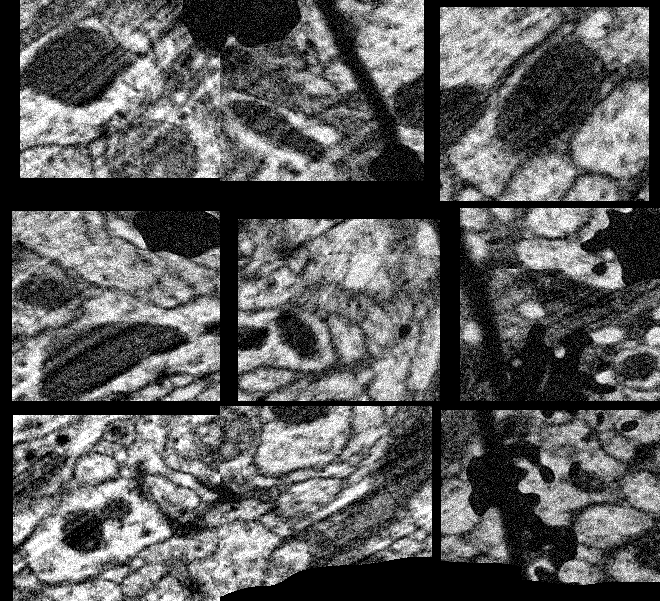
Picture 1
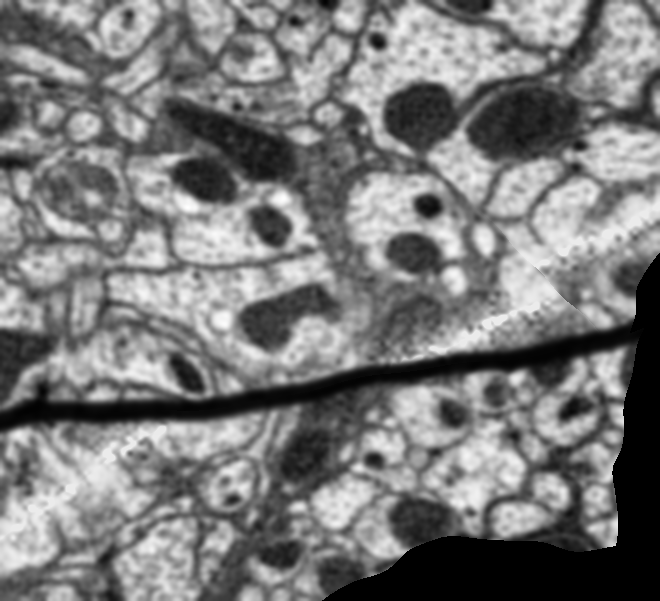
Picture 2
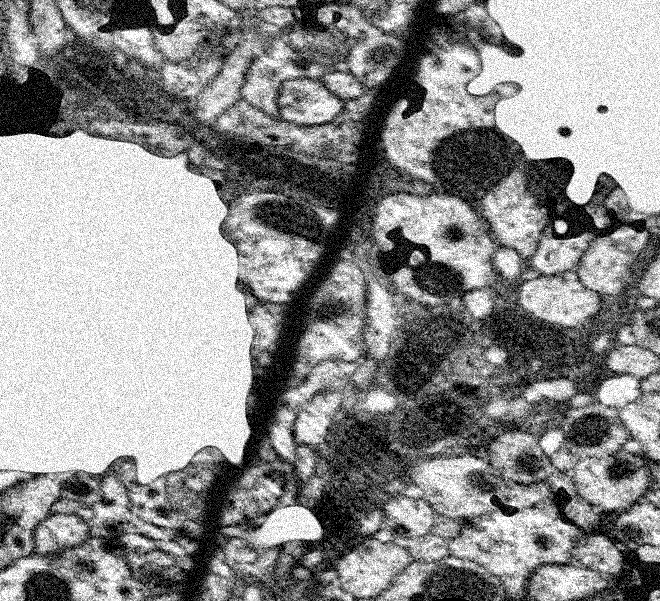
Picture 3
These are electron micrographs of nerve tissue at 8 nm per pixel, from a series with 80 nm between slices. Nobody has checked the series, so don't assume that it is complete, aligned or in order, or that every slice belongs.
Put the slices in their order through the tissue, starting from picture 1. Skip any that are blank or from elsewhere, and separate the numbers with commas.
1, 3, 2

